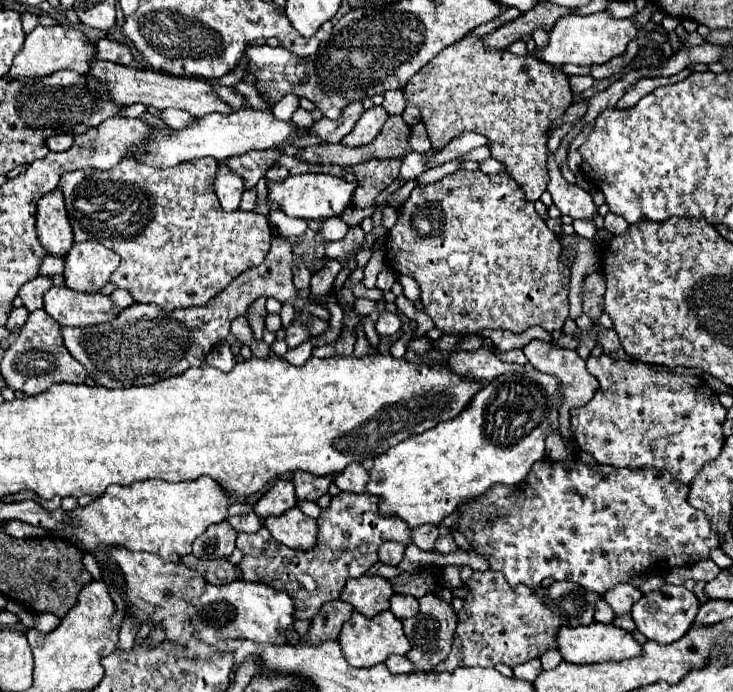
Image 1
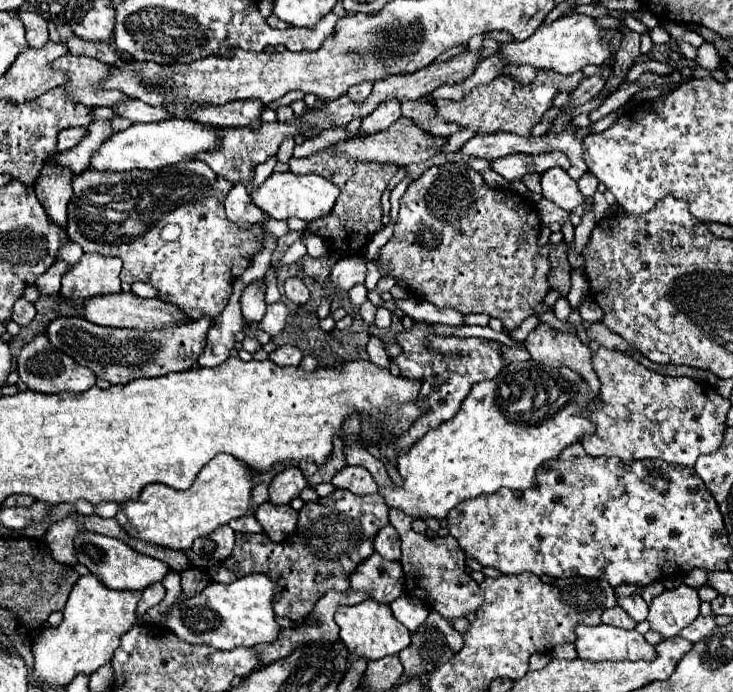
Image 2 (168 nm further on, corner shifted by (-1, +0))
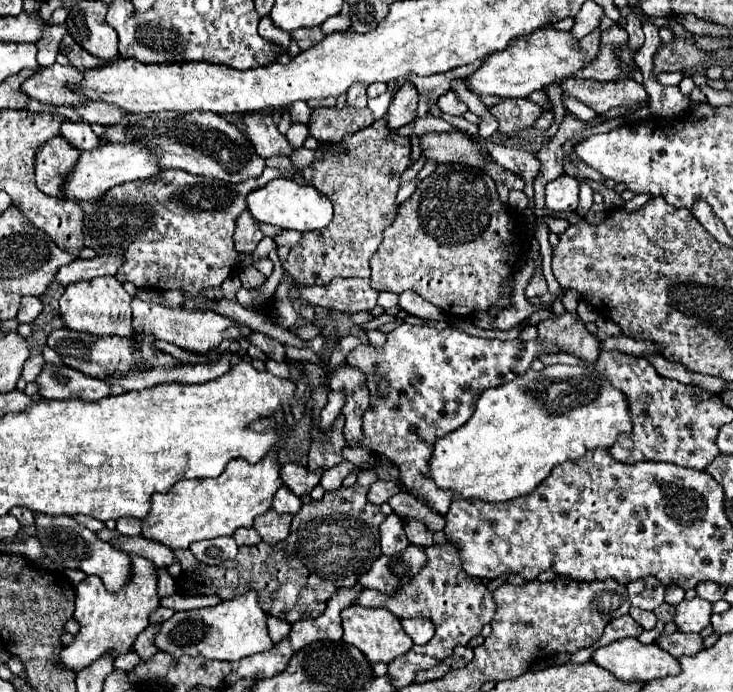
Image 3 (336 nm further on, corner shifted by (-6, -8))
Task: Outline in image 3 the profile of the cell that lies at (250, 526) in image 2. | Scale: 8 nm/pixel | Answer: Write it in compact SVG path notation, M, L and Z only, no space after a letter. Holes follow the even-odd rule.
M237 529L237 531L233 533L233 537L235 537L235 541L237 541L239 547L241 547L241 545L261 543L261 537L259 537L259 533L257 533L255 529Z

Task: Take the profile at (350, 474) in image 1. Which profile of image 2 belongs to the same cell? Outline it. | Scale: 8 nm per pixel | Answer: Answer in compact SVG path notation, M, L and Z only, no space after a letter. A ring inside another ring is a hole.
M350 465L342 467L334 475L332 485L338 489L348 489L356 495L370 495L378 491L376 481L370 477L370 471L366 467L350 467Z

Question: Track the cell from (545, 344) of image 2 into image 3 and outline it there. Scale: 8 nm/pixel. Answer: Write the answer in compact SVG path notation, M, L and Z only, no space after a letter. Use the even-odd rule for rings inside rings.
M553 315L545 321L539 321L537 331L541 341L551 341L561 351L573 353L587 363L595 363L599 357L599 341L587 331L585 323L577 315Z

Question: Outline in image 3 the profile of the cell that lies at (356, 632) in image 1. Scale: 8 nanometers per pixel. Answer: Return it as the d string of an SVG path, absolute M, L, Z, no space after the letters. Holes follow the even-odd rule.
M351 605L343 609L341 617L343 617L343 631L345 631L343 641L355 645L367 657L369 663L379 663L379 661L391 663L395 657L405 655L413 647L413 641L403 631L399 619L387 609L369 609L369 607Z

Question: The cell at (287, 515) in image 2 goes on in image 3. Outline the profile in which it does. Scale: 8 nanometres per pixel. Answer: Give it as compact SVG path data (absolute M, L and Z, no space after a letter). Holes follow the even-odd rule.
M269 509L267 513L257 517L257 523L253 525L253 529L261 535L261 539L269 545L275 545L279 541L283 541L289 535L289 525L291 525L291 515L279 515L273 509Z

